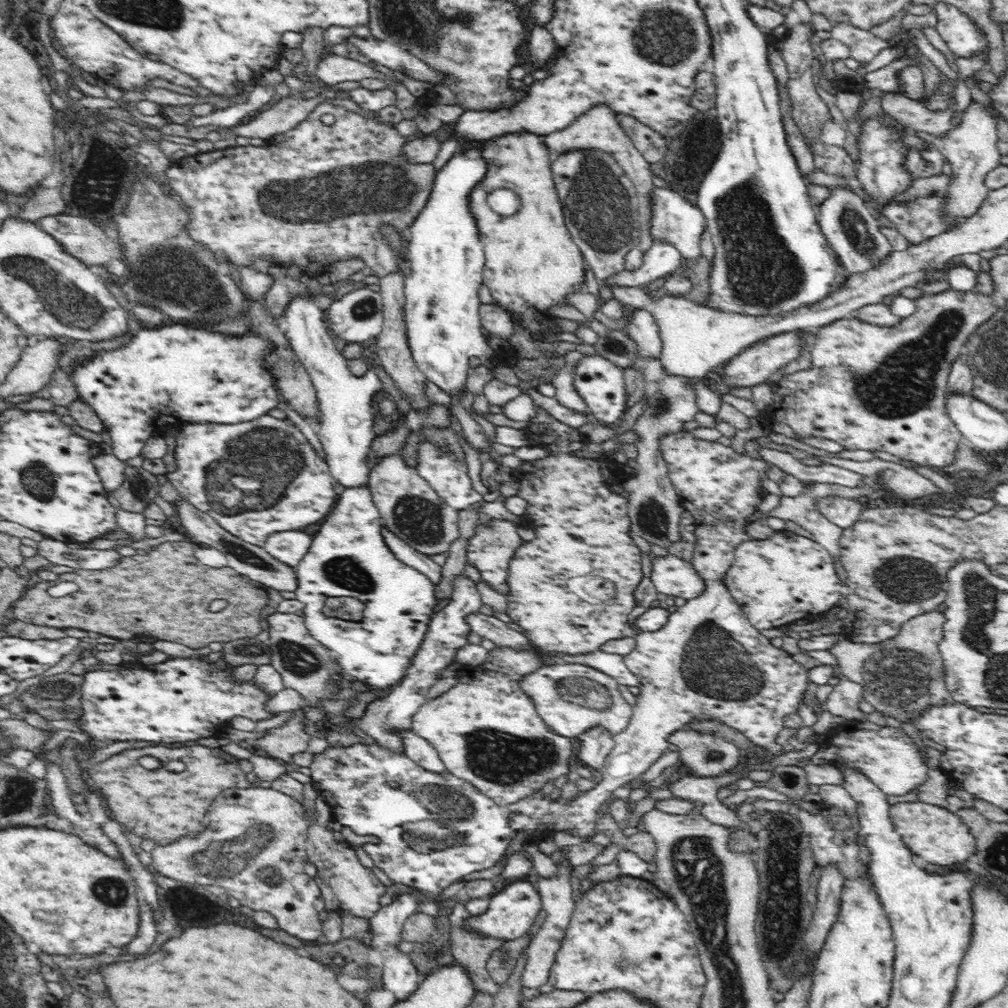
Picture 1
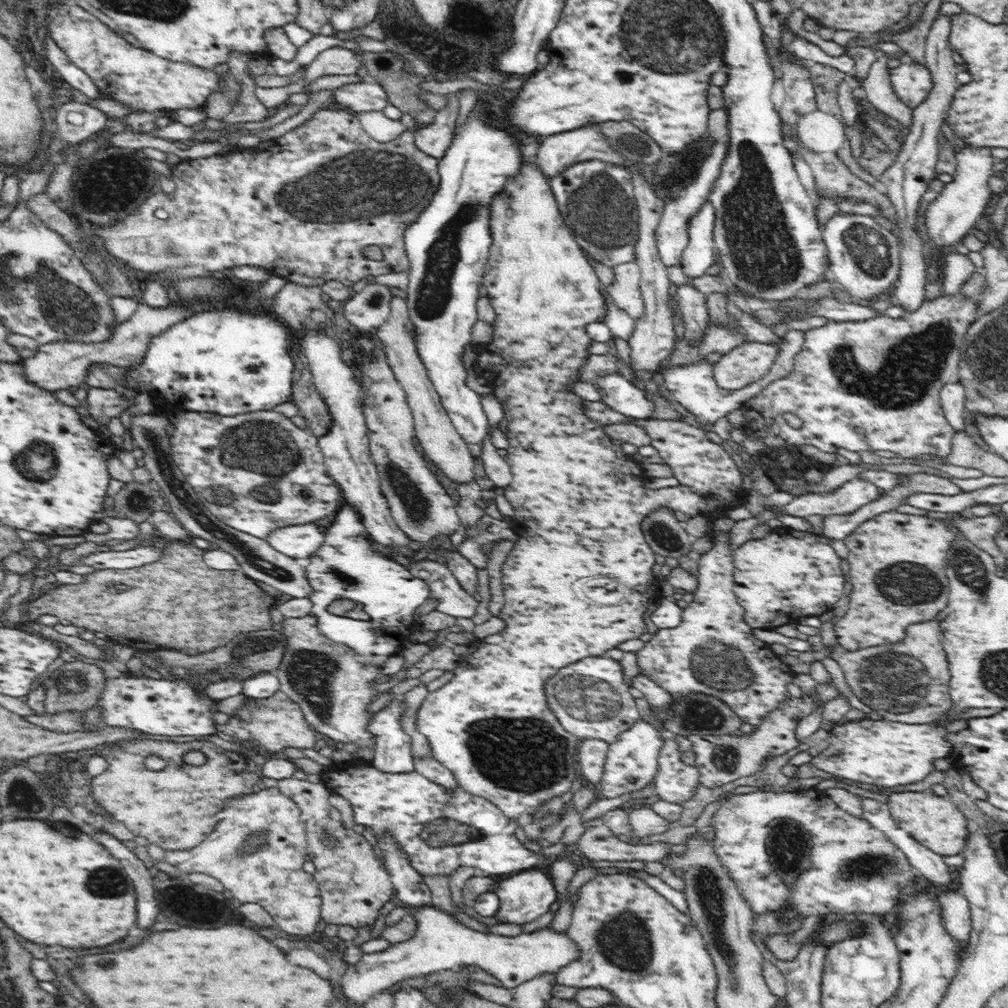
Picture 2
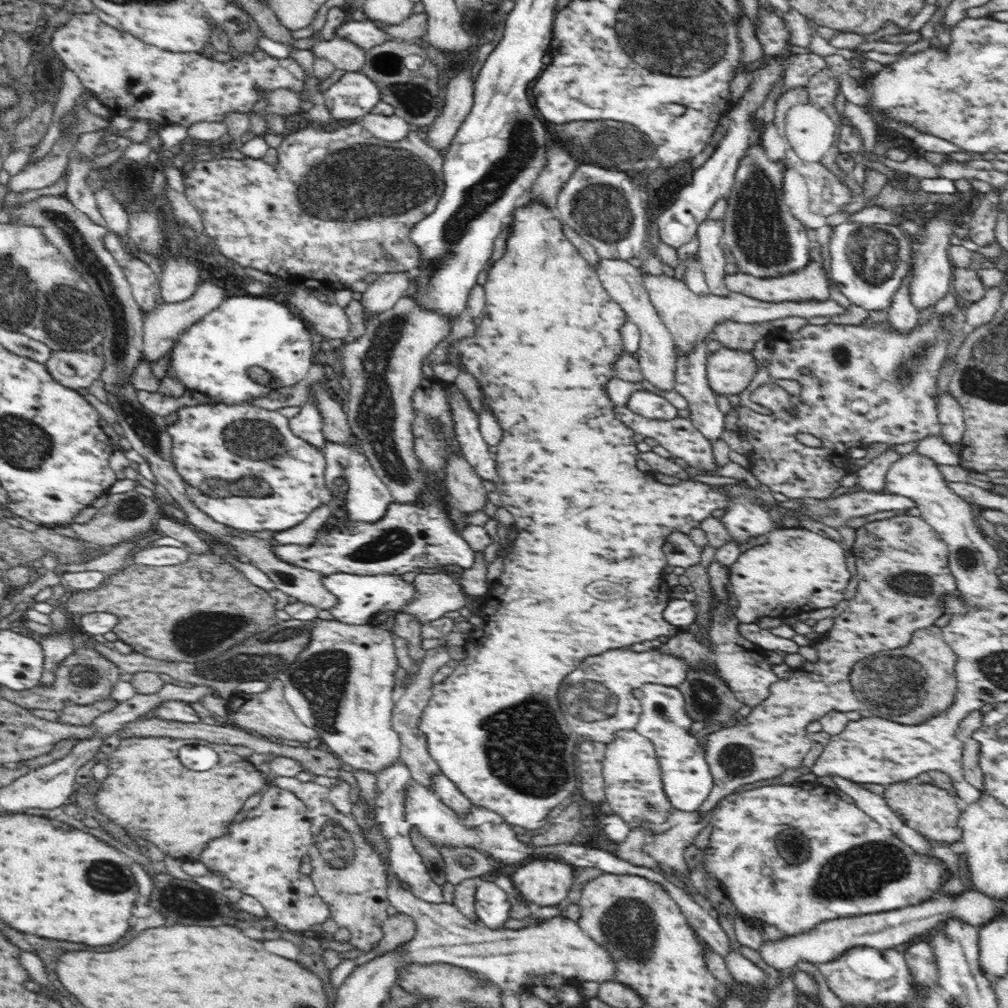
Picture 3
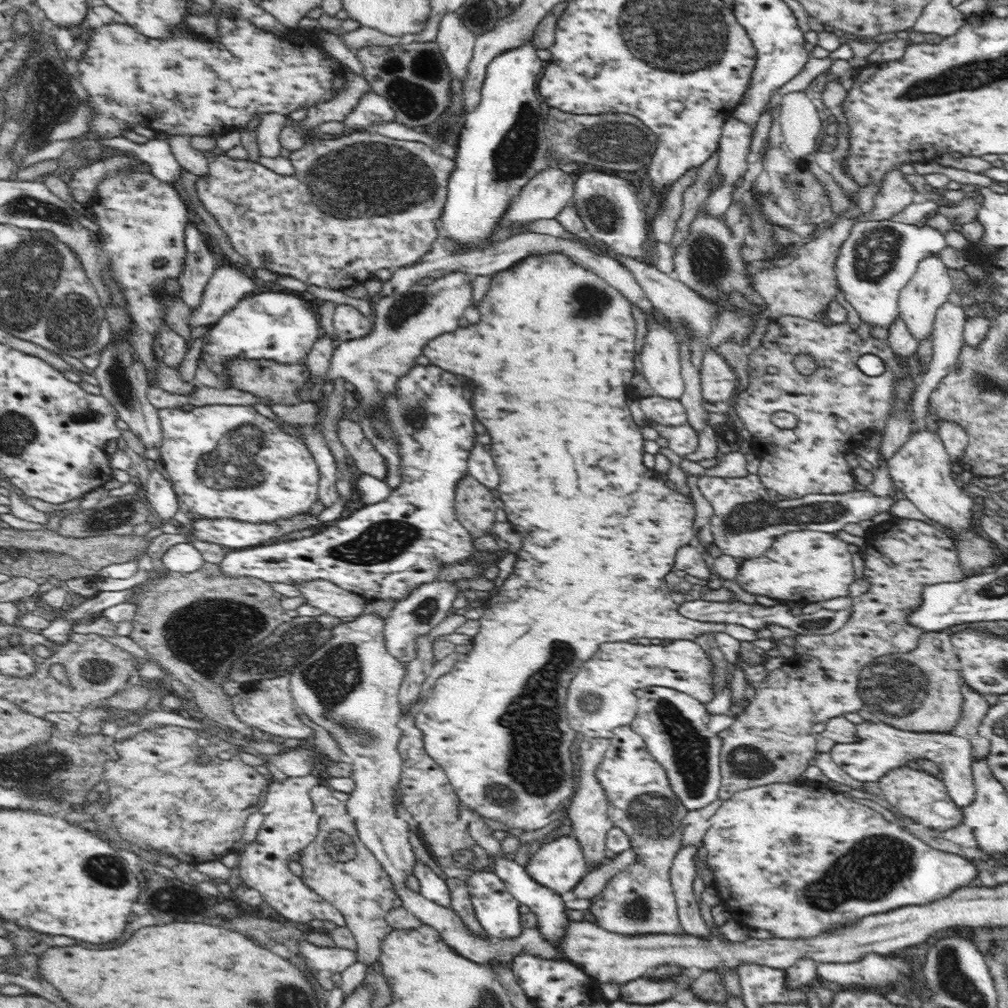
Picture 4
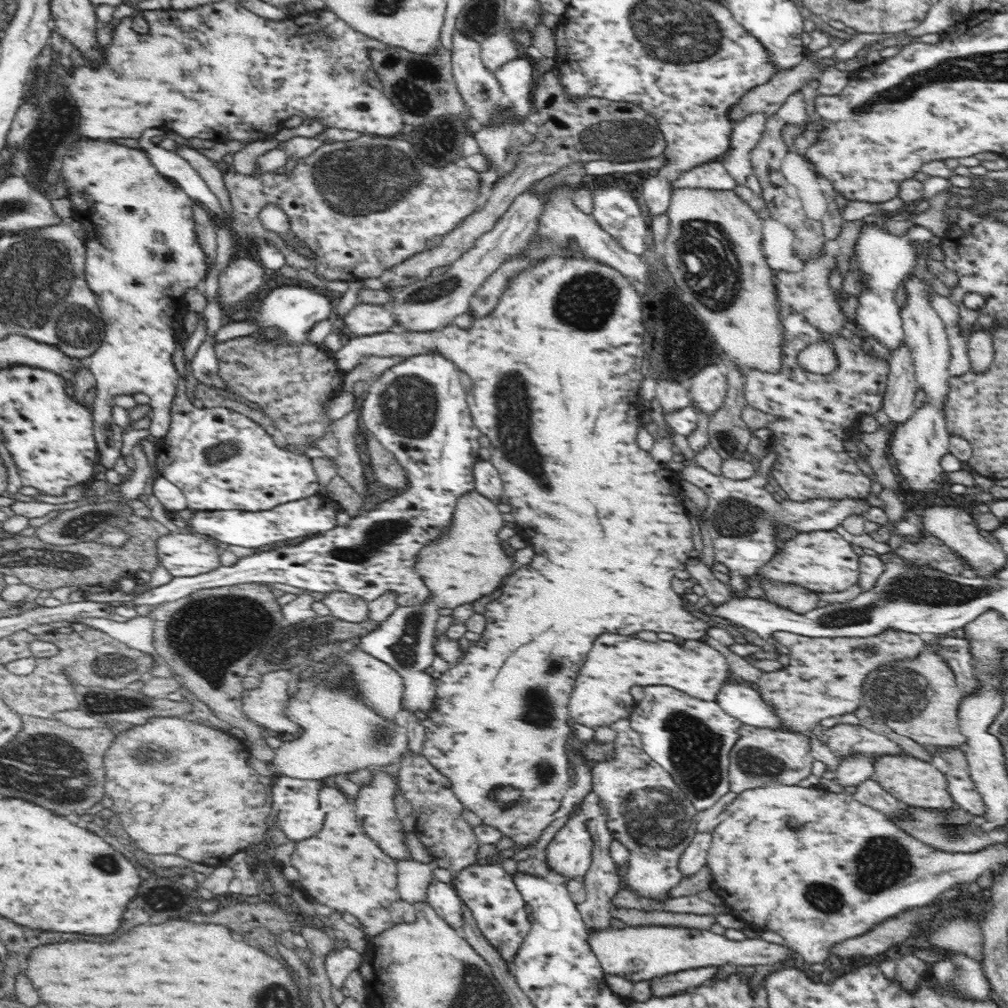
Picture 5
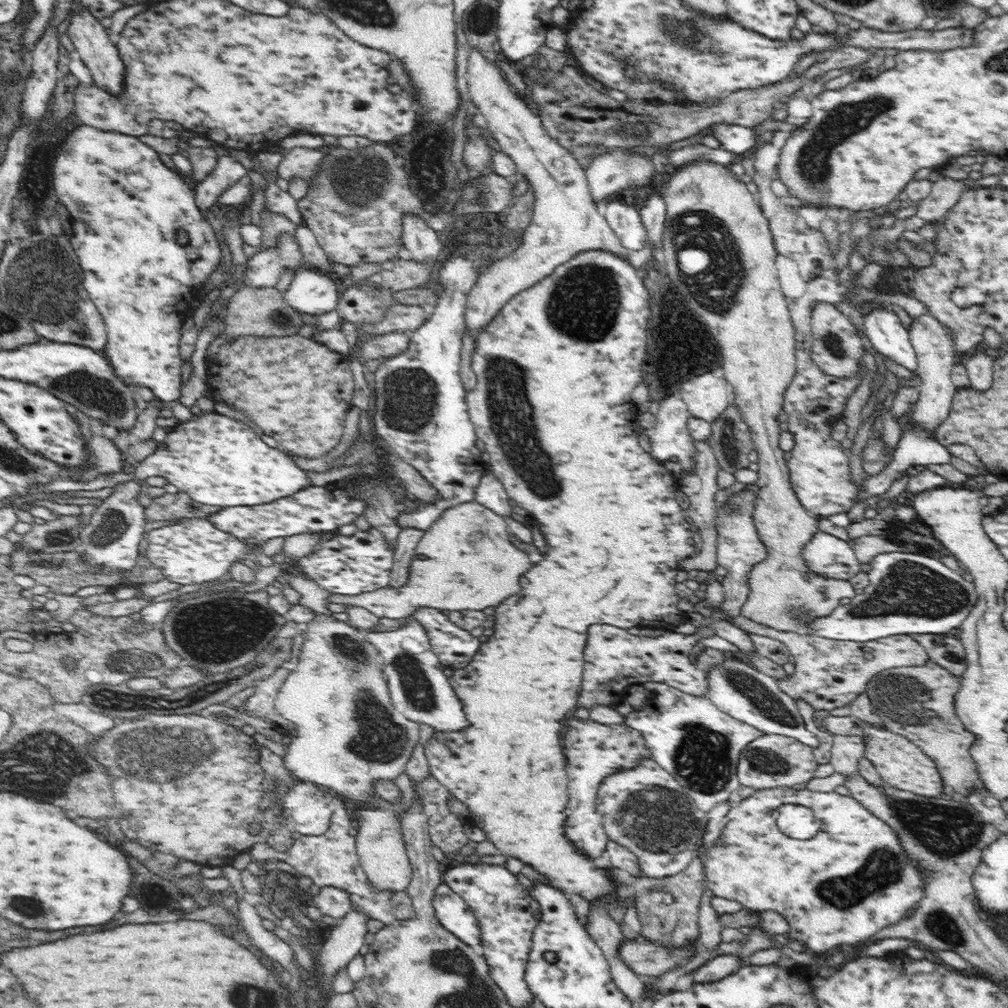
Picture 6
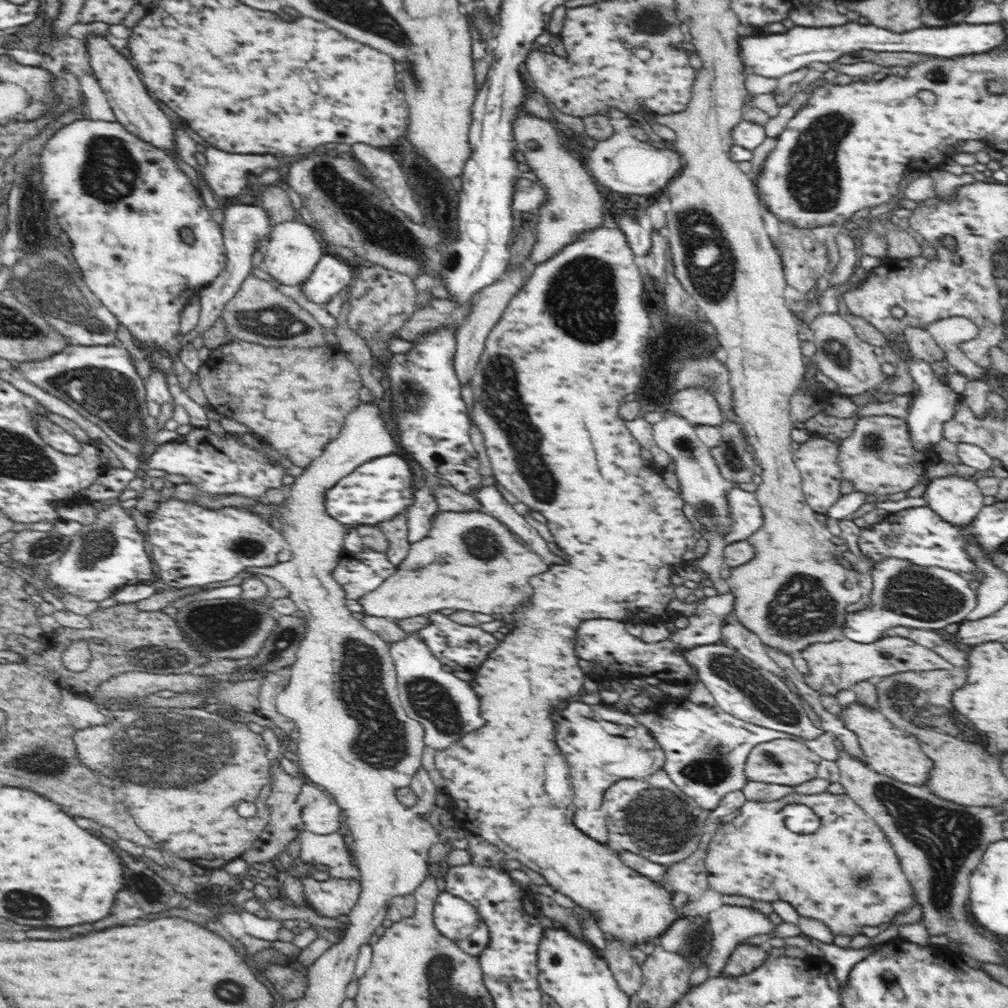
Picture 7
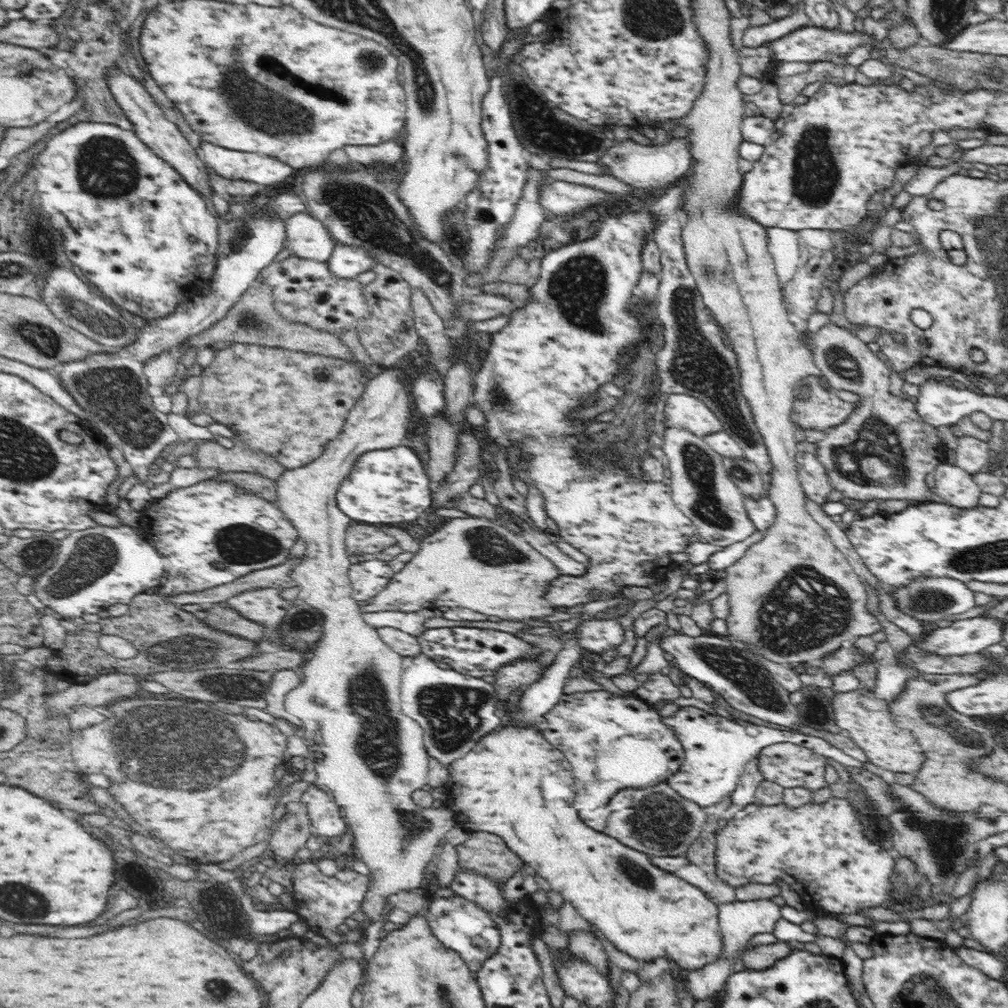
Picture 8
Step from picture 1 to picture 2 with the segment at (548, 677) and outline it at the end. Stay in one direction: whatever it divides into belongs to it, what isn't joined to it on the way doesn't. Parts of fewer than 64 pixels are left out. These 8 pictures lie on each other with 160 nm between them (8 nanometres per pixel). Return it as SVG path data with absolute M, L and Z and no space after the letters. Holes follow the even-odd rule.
M596 656L562 668L562 672L558 672L552 680L546 682L545 692L550 692L548 694L550 708L558 712L554 715L565 731L574 734L580 740L594 738L613 743L621 732L636 724L639 719L638 704L629 694L630 688L631 686L624 682L624 672L620 662L612 658ZM598 712L600 712L598 716L602 717L596 716Z

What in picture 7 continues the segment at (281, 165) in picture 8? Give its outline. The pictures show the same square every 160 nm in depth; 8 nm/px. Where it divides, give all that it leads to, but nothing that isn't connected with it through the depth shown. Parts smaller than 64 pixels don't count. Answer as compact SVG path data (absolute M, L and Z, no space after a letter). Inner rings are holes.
M211 147L205 156L204 178L216 200L240 194L250 175L258 178L266 170L280 169L280 160L272 154L235 154Z

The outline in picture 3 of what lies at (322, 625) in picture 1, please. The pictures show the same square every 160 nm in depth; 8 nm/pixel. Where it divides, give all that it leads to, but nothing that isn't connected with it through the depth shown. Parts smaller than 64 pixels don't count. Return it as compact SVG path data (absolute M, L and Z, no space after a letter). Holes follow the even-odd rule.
M334 572L330 576L322 575L322 583L334 596L338 597L338 604L332 606L330 611L335 620L341 624L371 624L371 618L381 613L402 613L403 606L413 602L415 597L415 586L408 583L396 574L374 574L374 576L346 574L345 572Z

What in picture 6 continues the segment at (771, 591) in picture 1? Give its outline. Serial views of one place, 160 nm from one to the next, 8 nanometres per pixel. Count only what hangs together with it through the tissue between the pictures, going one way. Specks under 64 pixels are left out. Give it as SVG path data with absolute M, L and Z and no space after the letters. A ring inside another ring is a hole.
M820 530L812 536L810 542L806 542L802 555L808 568L824 577L849 581L859 577L861 572L861 562L857 559L850 541Z

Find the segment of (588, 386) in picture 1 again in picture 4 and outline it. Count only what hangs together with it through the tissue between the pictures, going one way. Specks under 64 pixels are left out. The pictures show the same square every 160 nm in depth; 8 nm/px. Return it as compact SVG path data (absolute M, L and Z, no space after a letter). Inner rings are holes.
M658 395L640 398L640 407L646 419L663 426L680 427L687 424L684 405L679 400L670 400Z

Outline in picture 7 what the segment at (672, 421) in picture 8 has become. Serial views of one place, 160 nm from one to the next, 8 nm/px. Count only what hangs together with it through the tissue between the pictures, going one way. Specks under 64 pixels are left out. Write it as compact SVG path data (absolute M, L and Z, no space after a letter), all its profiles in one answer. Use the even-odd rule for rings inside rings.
M684 388L672 395L672 409L684 417L692 426L707 425L719 427L724 422L724 414L717 400L705 388Z

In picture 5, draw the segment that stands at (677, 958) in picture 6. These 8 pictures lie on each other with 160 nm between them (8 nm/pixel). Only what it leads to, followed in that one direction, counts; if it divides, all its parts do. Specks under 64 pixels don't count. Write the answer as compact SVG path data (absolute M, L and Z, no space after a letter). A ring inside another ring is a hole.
M646 925L623 929L589 930L588 945L598 957L604 974L620 975L633 983L651 980L662 975L707 966L772 966L788 958L792 947L766 942L761 938L728 940L710 930L696 931L696 928Z

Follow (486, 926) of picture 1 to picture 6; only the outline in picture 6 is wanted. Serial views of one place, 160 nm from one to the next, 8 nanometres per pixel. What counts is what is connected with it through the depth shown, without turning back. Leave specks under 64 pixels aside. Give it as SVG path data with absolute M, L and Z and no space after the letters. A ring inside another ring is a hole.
M594 719L568 720L568 732L564 734L564 754L568 758L568 776L570 776L570 802L568 818L562 820L564 835L588 857L598 858L606 850L609 838L597 811L596 800L598 786L606 776L622 769L634 769L641 764L642 758L651 758L646 752L646 741L640 731L620 724L610 726L600 724Z

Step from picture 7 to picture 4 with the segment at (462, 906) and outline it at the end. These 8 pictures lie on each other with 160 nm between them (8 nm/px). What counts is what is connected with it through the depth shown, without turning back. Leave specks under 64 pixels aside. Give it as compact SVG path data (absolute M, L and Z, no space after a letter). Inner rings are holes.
M416 860L412 873L420 881L420 894L431 903L452 907L452 892L445 881L438 877L425 863Z

